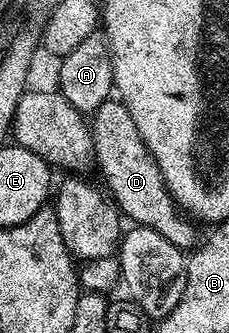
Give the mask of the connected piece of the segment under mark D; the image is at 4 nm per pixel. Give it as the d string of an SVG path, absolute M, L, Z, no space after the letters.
M112 97L106 99L94 111L93 116L90 118L89 126L91 129L91 140L95 146L93 152L94 166L96 168L99 166L99 171L103 174L104 179L102 179L102 182L105 184L106 190L120 212L126 218L128 215L132 219L130 221L132 224L148 227L149 229L157 229L157 233L161 233L161 237L165 237L165 241L169 241L181 249L194 248L197 243L197 240L195 241L196 224L186 214L181 213L180 208L175 202L175 198L169 193L167 183L163 180L161 169L157 165L157 161L149 153L149 149L145 145L141 133L137 131L137 124L133 121L133 117L129 113L127 106L118 98Z

